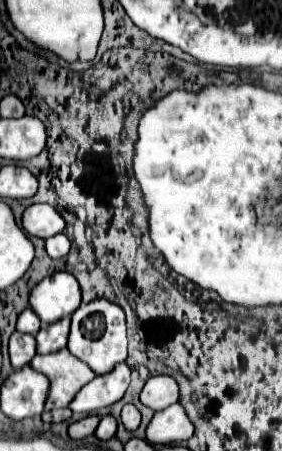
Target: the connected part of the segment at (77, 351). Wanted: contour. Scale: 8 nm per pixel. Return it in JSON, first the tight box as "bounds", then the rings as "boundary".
{"bounds":[69,300,127,374],"boundary":[[[93,300],[87,306],[75,310],[71,318],[71,334],[69,334],[69,352],[83,360],[95,374],[109,374],[117,364],[127,358],[127,328],[125,328],[125,312],[105,300]]]}

